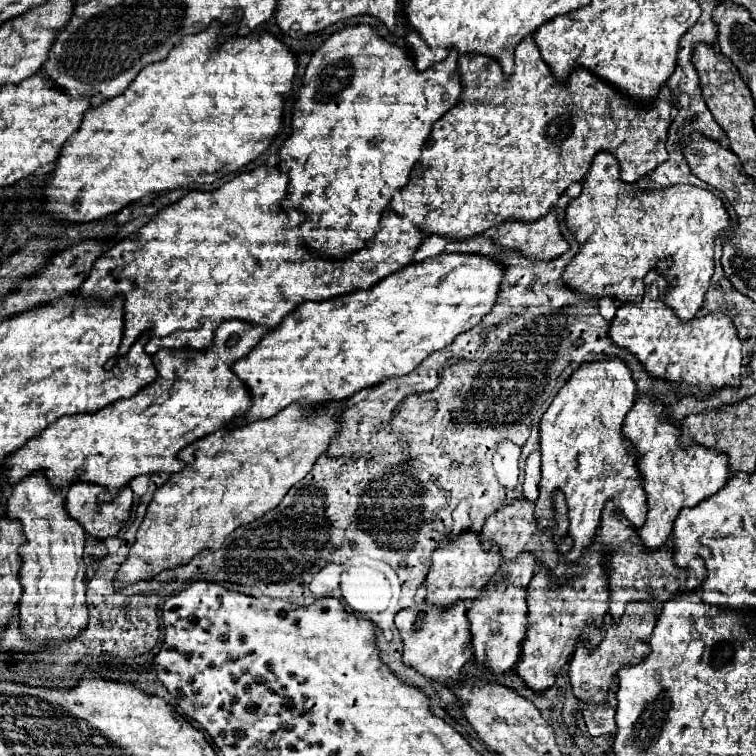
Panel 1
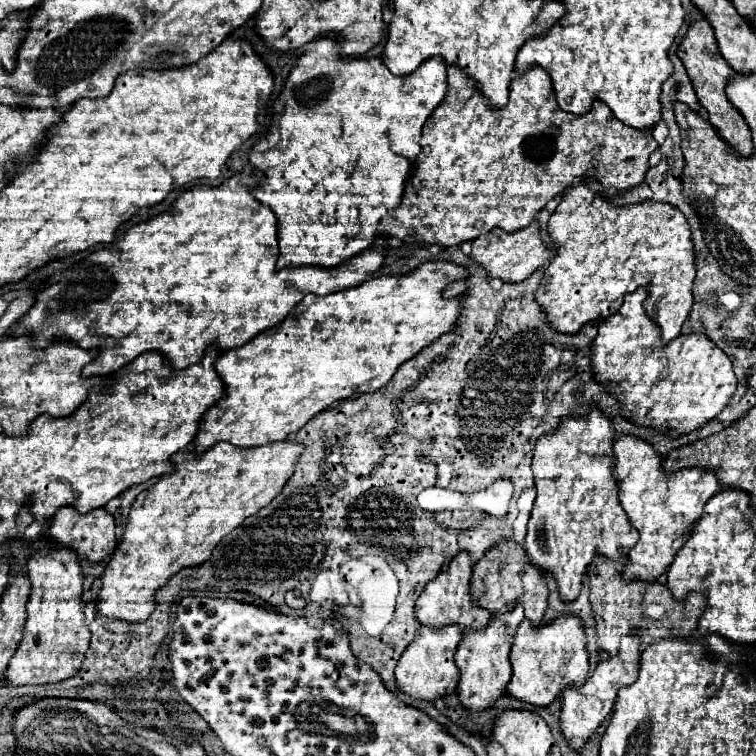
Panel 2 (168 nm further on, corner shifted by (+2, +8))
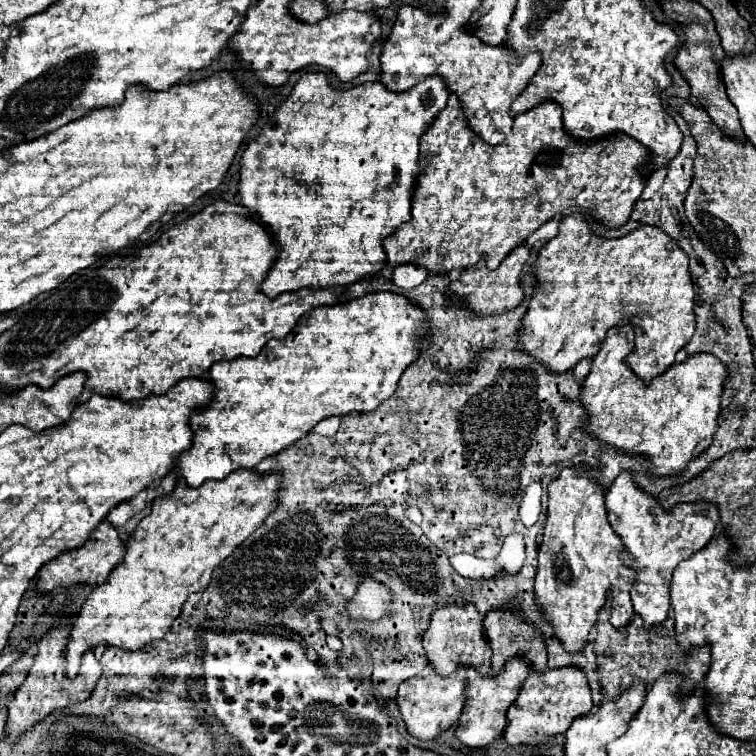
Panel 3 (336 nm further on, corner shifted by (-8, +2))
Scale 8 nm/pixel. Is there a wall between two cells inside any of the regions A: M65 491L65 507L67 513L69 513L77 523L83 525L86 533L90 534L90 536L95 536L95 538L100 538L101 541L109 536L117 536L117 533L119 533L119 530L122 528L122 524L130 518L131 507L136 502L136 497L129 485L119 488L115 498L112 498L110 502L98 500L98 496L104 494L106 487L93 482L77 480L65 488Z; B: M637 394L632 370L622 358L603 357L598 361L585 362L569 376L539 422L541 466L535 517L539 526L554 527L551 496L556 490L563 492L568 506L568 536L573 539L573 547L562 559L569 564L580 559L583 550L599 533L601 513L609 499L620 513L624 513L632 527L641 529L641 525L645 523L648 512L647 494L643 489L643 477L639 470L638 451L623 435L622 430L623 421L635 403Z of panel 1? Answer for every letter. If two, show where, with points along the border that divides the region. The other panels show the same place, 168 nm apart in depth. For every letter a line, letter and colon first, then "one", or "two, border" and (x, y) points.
A: one
B: one

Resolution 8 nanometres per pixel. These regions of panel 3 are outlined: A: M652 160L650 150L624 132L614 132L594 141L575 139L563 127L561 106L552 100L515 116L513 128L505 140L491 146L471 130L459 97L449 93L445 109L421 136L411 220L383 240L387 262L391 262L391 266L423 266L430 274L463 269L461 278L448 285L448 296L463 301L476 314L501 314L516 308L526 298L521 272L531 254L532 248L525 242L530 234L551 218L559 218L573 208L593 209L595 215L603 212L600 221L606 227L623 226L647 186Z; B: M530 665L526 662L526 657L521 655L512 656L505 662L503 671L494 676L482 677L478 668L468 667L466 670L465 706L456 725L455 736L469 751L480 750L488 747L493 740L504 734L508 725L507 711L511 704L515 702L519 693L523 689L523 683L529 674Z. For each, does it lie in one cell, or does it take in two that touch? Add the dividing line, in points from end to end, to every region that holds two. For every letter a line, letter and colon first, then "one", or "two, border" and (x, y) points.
A: two, border (524, 242), (517, 245), (494, 269), (486, 264), (482, 256), (473, 265), (463, 269)
B: one

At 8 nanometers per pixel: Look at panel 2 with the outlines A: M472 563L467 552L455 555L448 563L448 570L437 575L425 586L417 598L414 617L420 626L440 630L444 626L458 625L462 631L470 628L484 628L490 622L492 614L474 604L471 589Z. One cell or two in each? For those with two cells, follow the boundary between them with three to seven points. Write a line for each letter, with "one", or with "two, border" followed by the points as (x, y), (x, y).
A: one

